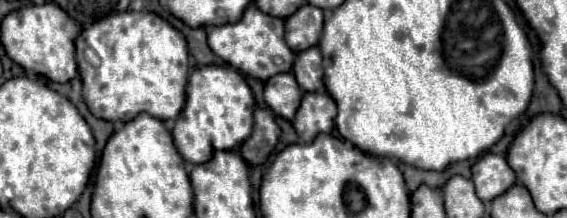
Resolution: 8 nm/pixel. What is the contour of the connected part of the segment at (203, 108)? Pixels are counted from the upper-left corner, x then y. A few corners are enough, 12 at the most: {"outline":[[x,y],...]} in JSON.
{"outline":[[201,66],[173,142],[191,164],[235,150],[253,92],[231,66]]}

